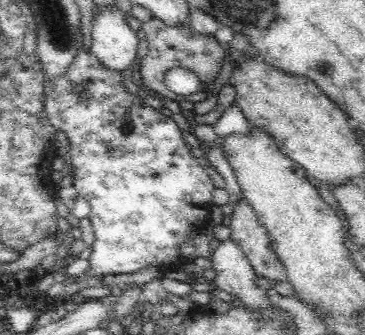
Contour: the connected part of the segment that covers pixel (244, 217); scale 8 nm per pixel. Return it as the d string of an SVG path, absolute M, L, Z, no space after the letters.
M241 190L240 198L229 203L232 205L229 238L238 243L252 269L270 281L287 281L286 267L274 259L268 248L267 232Z

